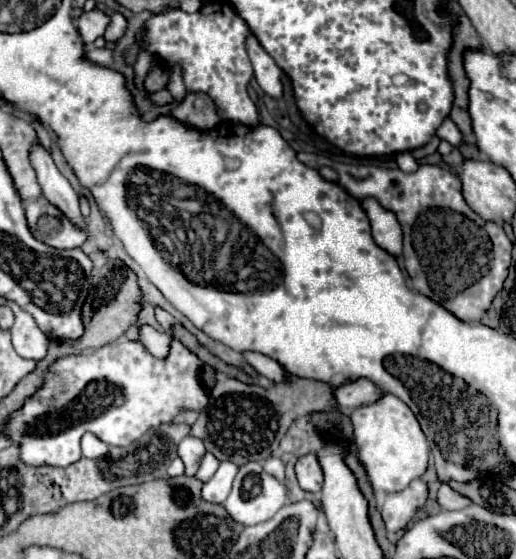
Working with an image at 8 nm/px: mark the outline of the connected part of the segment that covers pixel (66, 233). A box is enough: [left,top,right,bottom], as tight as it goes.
[25,198,87,248]

